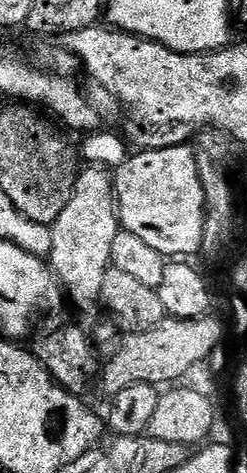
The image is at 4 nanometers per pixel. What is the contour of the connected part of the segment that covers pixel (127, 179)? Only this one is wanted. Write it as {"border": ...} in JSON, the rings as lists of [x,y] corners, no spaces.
{"border":[[[190,144],[174,145],[173,147],[165,147],[164,149],[144,149],[136,152],[134,155],[128,156],[127,162],[120,165],[114,170],[113,180],[115,182],[115,203],[119,207],[119,223],[126,232],[138,235],[145,243],[149,243],[149,247],[153,247],[153,251],[157,251],[165,259],[187,259],[190,253],[198,254],[202,247],[202,233],[205,231],[206,221],[206,193],[203,190],[202,177],[199,175],[196,150]]]}

